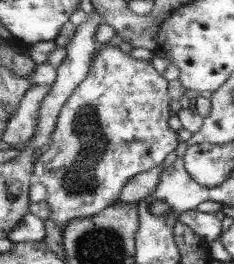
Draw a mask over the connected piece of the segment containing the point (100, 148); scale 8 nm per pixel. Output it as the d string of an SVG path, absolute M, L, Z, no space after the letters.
M109 42L101 45L98 54L93 56L88 75L76 86L58 114L50 137L50 148L38 156L34 164L33 173L47 189L45 200L52 209L49 218L62 232L73 220L86 219L114 205L120 199L122 187L132 177L162 164L166 155L180 144L177 131L168 124L172 113L169 81L152 67L149 57L133 56Z

